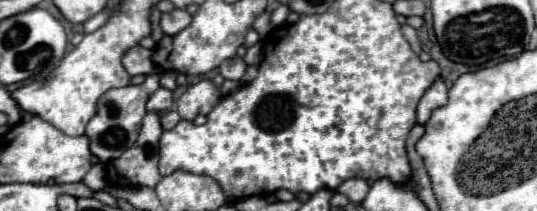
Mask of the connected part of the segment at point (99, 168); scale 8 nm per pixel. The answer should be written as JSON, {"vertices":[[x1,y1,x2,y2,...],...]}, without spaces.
{"vertices":[[101,163,93,165,91,171,83,177,83,183,91,189,91,191,97,191,97,189,103,189,105,187,105,169]]}

